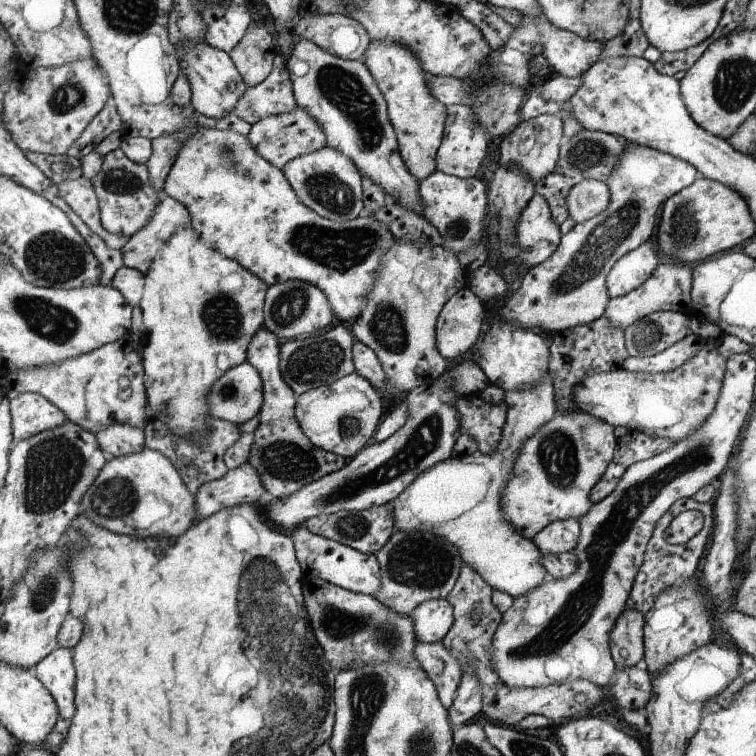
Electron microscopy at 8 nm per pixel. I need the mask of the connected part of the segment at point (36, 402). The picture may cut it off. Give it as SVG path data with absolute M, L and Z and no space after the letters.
M27 392L11 399L13 438L19 443L41 432L63 426L68 417L43 394Z

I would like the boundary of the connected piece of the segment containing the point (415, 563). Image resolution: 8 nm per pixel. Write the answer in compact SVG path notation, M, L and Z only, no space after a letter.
M397 531L376 556L383 572L383 586L374 598L403 616L410 616L423 602L448 599L464 569L459 548L443 536L429 531Z

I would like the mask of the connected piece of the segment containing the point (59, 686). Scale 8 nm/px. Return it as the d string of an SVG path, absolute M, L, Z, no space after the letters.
M59 647L33 669L56 699L60 717L73 719L75 708L75 666L73 649Z

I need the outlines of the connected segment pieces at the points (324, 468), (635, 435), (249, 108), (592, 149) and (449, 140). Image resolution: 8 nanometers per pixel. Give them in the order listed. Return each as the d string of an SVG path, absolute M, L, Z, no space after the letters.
M265 326L255 334L249 346L248 362L260 371L264 383L265 405L259 417L259 424L254 434L254 446L250 462L261 474L261 480L268 491L268 497L287 498L299 492L305 486L313 484L325 476L337 473L348 464L347 459L339 454L331 454L316 448L301 429L296 416L296 403L299 396L285 382L281 372L281 342L277 334Z
M630 431L617 442L616 454L604 478L593 488L593 505L602 502L617 489L625 472L635 463L649 460L667 450L676 443L671 438L653 438L643 432Z
M278 54L271 76L257 86L248 87L234 113L252 126L269 116L291 114L298 108L294 84L288 70L287 59Z
M587 129L583 136L571 138L561 146L560 161L556 170L542 181L537 182L536 186L537 193L542 195L551 207L553 218L556 219L557 224L563 224L570 217L567 198L571 188L587 178L608 183L613 168L629 144L631 143L625 138L617 138L610 133Z
M451 105L448 110L448 126L436 159L437 170L461 179L472 178L483 164L491 138L471 106Z

